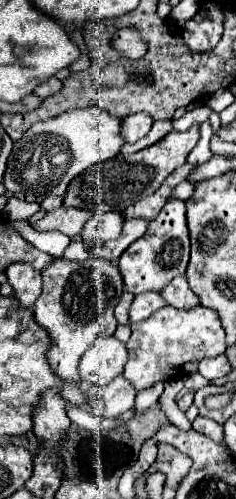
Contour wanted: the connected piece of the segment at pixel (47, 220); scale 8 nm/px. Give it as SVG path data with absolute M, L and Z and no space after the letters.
M59 207L51 213L47 213L41 221L35 223L35 229L39 231L61 231L69 237L75 237L81 233L85 221L91 217L91 211L85 209L77 209L77 207Z

